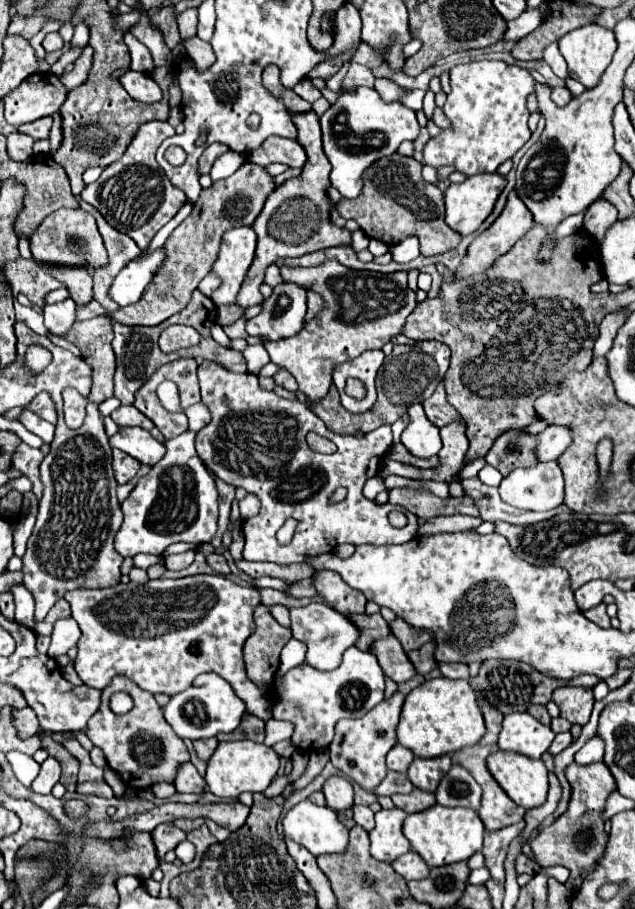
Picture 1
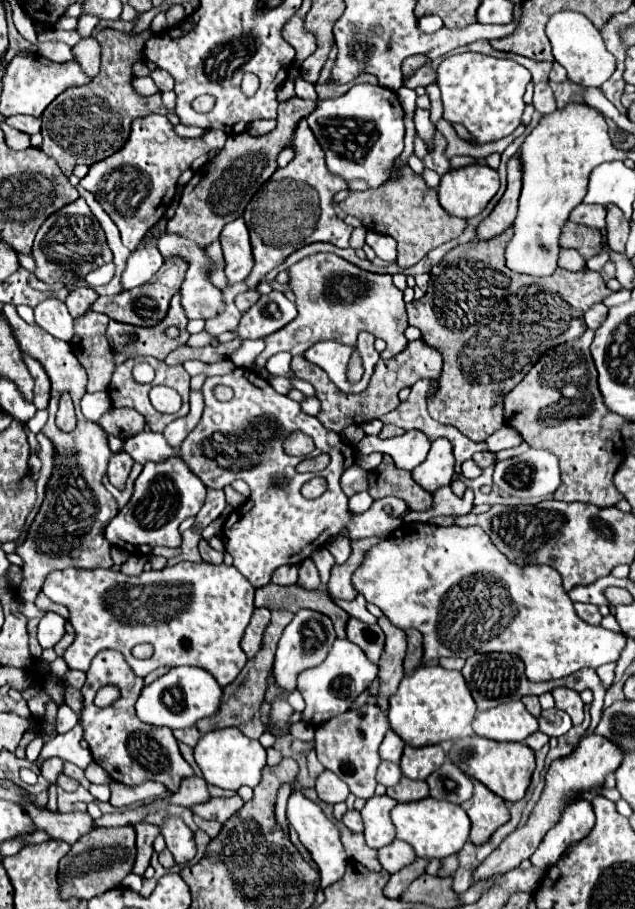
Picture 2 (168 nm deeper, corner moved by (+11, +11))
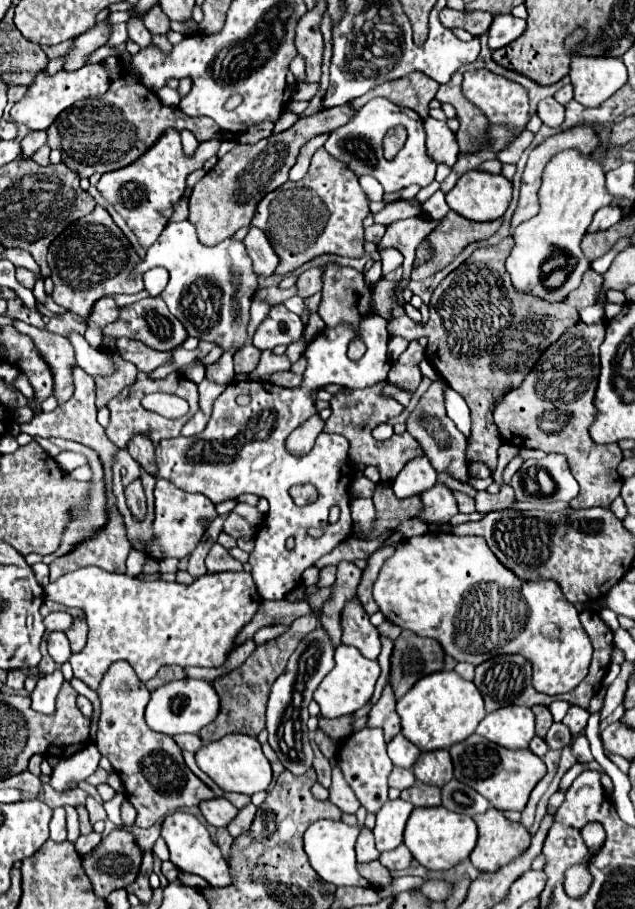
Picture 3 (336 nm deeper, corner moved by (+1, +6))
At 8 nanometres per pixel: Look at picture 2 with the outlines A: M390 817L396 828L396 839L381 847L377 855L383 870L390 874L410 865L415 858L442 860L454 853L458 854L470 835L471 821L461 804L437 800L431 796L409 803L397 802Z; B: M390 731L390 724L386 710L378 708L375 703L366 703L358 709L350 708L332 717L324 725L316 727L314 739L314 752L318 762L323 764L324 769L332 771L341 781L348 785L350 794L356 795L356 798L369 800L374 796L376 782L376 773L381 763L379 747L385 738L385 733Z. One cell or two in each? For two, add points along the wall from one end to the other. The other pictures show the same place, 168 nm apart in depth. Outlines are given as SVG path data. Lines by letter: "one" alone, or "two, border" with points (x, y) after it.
A: two, border (396, 839), (404, 840), (414, 850), (417, 857)
B: one

